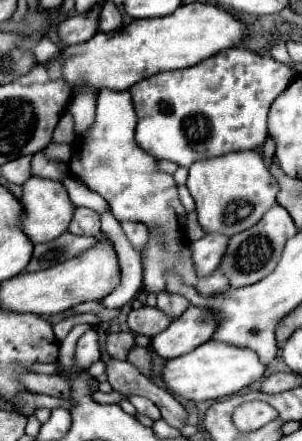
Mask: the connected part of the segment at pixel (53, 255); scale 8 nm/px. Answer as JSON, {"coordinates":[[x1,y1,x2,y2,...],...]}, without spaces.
{"coordinates":[[63,233,61,237,49,241,49,243,35,245,33,257,31,257,29,265,23,269,23,273,49,269,49,267,53,267,53,265,57,265,69,257,81,255,83,251,87,251,93,245,95,245,93,237,77,237,71,233]]}

